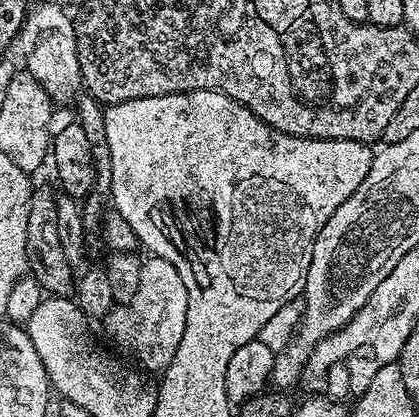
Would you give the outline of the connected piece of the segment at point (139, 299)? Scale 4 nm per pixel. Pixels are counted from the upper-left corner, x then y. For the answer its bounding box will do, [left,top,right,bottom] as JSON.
[101,257,187,373]

